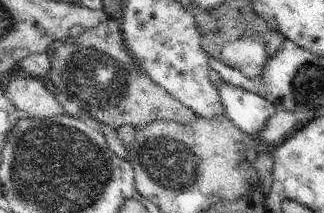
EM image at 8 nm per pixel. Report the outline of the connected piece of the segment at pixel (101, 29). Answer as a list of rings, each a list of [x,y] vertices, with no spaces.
[[[104,18],[96,27],[85,29],[79,37],[70,36],[65,40],[55,41],[47,51],[50,69],[47,77],[56,85],[65,98],[74,99],[80,111],[86,116],[114,129],[132,126],[136,131],[156,120],[170,120],[187,124],[196,119],[197,113],[172,97],[160,85],[156,85],[142,71],[133,53],[129,51],[121,32],[121,20]]]

